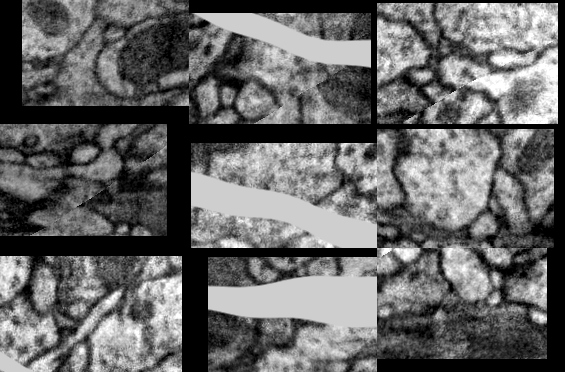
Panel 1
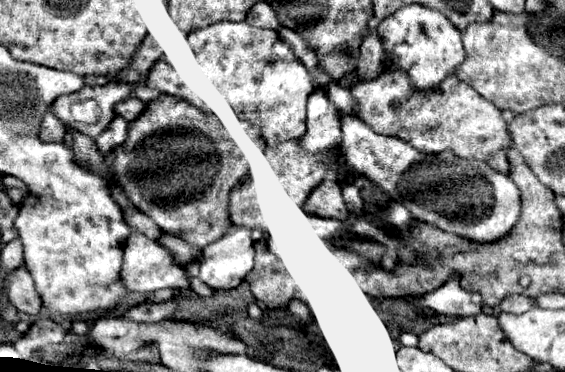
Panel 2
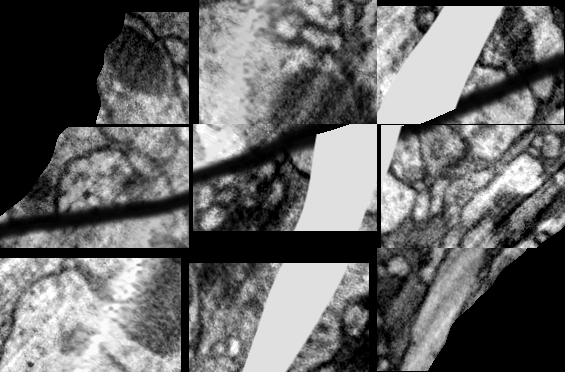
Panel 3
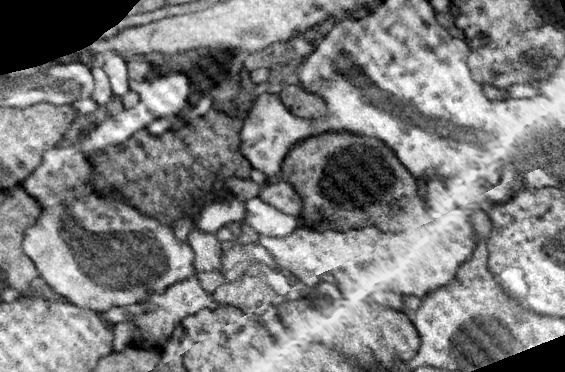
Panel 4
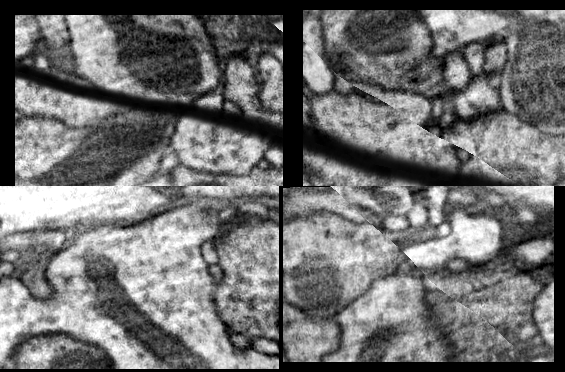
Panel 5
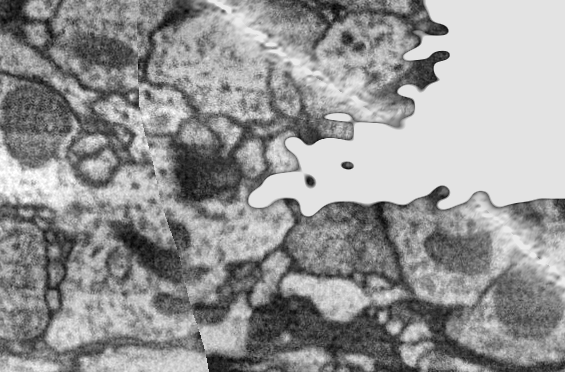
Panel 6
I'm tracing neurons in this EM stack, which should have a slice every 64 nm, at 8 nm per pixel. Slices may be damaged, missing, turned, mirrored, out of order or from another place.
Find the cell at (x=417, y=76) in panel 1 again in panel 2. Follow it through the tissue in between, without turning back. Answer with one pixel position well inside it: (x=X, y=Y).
(x=147, y=94)

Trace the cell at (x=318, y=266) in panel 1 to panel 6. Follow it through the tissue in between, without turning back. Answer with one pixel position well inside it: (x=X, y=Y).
(x=86, y=146)

